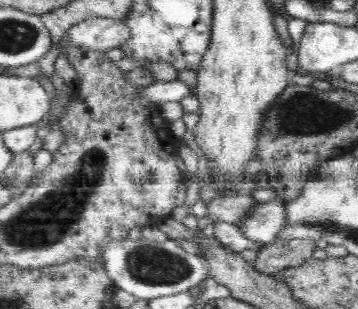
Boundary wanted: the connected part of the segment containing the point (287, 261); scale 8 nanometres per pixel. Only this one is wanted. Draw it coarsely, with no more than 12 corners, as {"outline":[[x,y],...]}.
{"outline":[[316,240],[274,241],[252,265],[272,276],[313,257]]}

